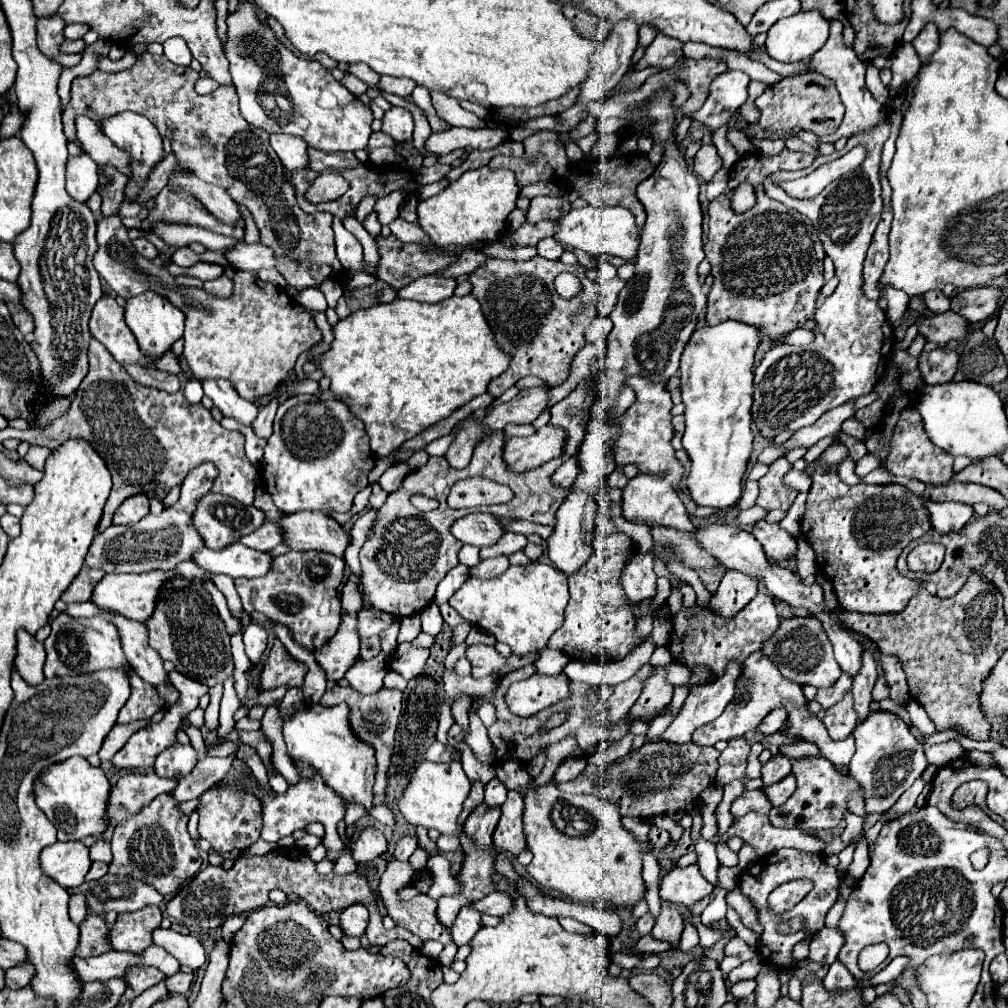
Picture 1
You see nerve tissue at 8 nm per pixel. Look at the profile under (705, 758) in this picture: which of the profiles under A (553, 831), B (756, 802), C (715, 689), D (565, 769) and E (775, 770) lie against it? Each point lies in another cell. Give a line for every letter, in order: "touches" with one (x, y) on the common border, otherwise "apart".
A: touches (591, 794)
B: apart
C: touches (672, 742)
D: touches (575, 777)
E: apart

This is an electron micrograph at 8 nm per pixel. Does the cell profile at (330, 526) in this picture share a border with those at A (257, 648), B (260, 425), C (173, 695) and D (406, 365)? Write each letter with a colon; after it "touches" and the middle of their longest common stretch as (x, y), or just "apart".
A: apart
B: apart
C: apart
D: apart

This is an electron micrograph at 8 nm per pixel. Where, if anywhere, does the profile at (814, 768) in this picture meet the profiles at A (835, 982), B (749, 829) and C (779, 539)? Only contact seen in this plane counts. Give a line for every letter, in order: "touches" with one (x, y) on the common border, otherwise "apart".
A: apart
B: touches (787, 827)
C: apart

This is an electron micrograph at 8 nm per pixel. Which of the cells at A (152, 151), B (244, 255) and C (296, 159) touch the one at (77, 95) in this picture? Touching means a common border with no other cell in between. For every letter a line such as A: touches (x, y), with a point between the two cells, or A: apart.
A: touches (139, 114)
B: touches (271, 250)
C: touches (275, 152)

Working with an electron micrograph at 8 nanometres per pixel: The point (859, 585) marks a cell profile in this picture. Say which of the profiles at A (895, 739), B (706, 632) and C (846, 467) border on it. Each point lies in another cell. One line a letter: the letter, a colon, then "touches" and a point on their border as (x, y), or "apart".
A: apart
B: apart
C: touches (839, 476)

